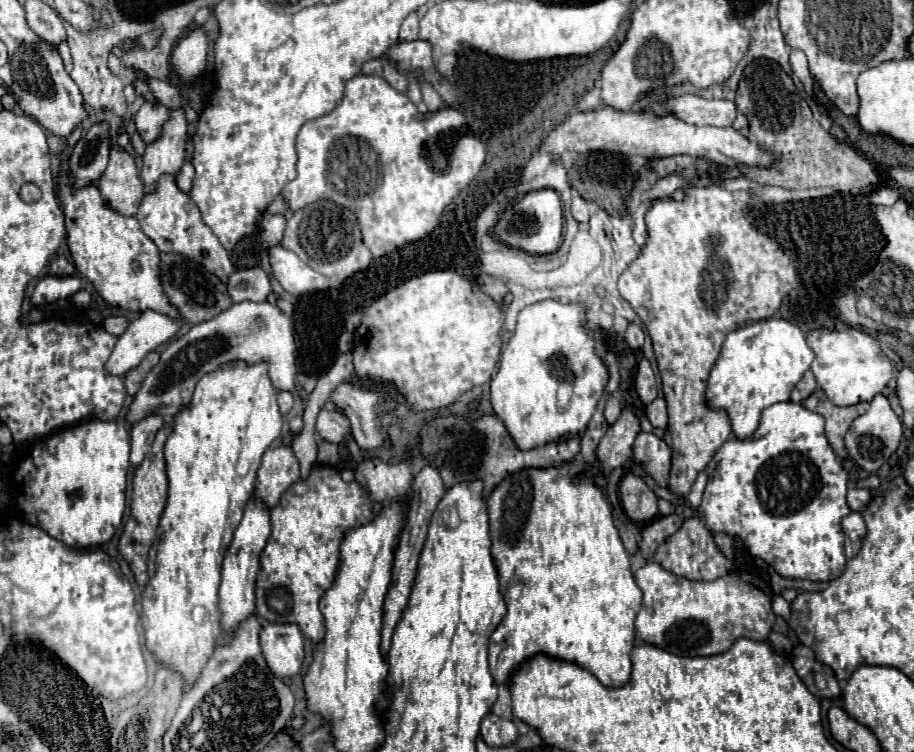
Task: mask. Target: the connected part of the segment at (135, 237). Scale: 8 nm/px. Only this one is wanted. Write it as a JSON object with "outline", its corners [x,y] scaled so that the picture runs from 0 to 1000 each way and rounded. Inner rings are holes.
{"outline":[[[68,225],[63,233],[63,262],[70,281],[72,320],[88,366],[94,366],[103,376],[109,395],[123,406],[142,414],[168,411],[188,422],[195,414],[184,403],[173,371],[175,334],[166,318],[162,318],[149,289],[138,289],[125,281],[114,265],[107,246],[83,249],[83,235],[77,225]]]}

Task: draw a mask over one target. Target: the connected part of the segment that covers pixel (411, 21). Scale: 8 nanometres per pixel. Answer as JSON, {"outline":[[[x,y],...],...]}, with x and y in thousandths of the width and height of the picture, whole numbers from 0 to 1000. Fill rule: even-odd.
{"outline":[[[449,17],[438,36],[438,55],[455,55],[455,49],[457,49],[457,23],[455,17]]]}

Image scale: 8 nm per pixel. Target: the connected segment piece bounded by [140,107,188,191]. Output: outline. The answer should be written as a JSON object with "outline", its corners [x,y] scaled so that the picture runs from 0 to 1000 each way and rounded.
{"outline":[[[199,142],[186,145],[186,153],[173,180],[171,188],[160,193],[158,203],[158,222],[153,227],[153,235],[158,238],[160,254],[166,254],[171,238],[177,230],[193,233],[201,217],[201,193],[204,193],[204,177],[206,161],[204,148]]]}

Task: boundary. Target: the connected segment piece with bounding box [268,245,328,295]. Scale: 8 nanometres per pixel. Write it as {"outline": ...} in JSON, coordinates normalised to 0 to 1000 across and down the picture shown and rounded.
{"outline":[[[300,326],[293,331],[293,347],[302,374],[317,392],[333,392],[359,384],[359,371],[354,371],[354,366],[341,360],[341,355],[330,350],[324,336],[315,334],[309,326]]]}

